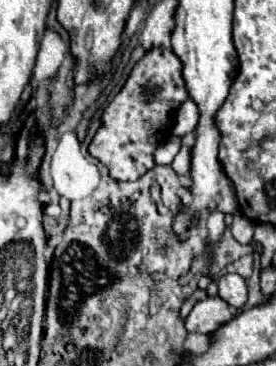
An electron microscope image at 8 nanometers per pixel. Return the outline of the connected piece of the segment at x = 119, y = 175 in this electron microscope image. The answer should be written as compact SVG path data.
M149 49L145 57L133 67L121 93L105 109L103 125L93 137L89 153L107 165L113 179L135 181L145 171L155 167L153 151L157 149L159 141L169 135L173 113L187 97L185 81L181 77L181 61L173 57L171 49Z

